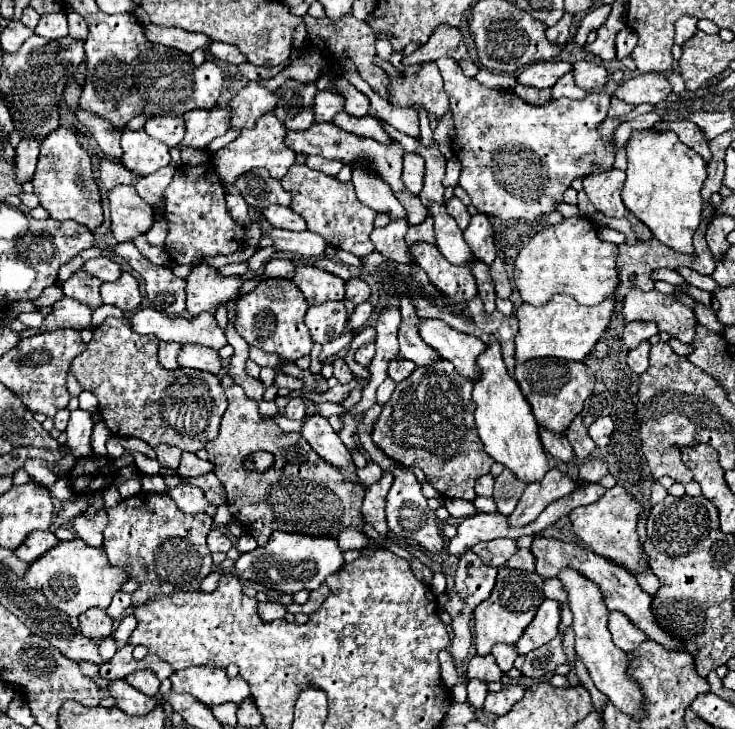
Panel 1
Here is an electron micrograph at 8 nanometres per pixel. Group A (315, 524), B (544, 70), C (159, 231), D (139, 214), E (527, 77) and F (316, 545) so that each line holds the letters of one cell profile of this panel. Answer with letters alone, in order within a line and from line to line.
A
B E
C
D
F

